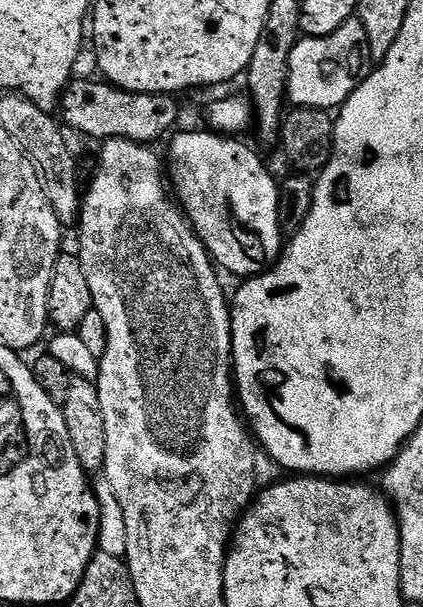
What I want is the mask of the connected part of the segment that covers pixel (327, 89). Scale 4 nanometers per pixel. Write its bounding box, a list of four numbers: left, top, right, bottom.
[287,19,370,110]

